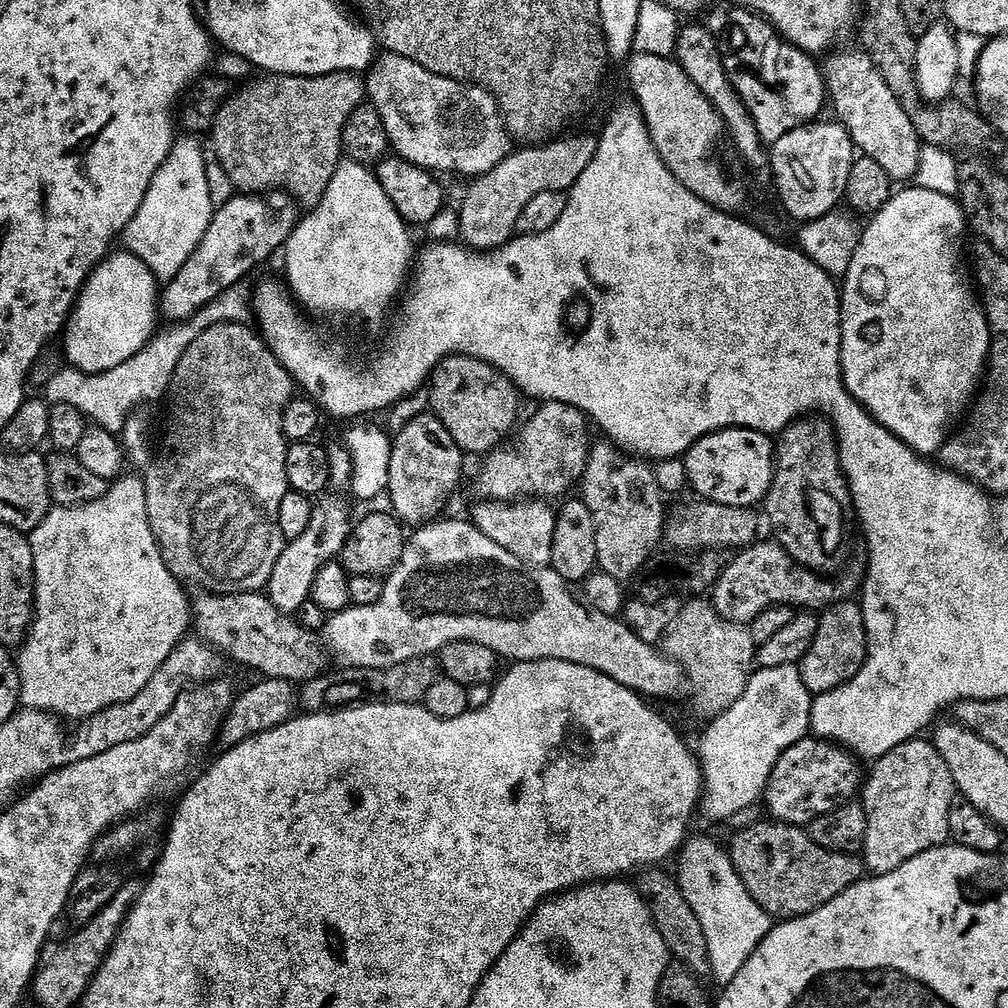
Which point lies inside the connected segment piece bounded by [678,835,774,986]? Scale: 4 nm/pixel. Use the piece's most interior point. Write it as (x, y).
(735, 924)

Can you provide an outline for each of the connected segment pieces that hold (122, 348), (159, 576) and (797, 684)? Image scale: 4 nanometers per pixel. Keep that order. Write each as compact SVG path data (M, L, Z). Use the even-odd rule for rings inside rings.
M109 258L102 261L102 263L93 270L91 276L88 277L88 281L85 282L84 289L80 291L80 296L76 299L76 306L73 308L72 314L68 318L68 323L62 333L62 341L64 340L64 352L68 355L67 363L73 368L79 368L81 372L105 372L106 370L114 370L114 366L122 366L122 362L126 362L134 354L141 352L141 350L143 350L143 348L152 341L152 337L157 335L158 327L156 328L156 323L159 322L160 316L162 320L161 281L158 279L156 273L150 270L150 266L146 261L135 258L127 259L128 260L115 260L115 258Z
M125 474L109 487L108 493L97 500L86 500L83 504L66 504L54 506L48 512L43 522L32 529L30 533L34 566L36 567L36 602L34 619L30 625L30 635L24 644L20 656L18 652L18 667L20 669L20 699L24 708L39 708L41 712L67 716L99 717L102 710L115 704L124 704L139 696L141 690L158 674L158 670L170 658L170 654L180 645L180 641L189 635L190 628L190 596L184 593L184 588L176 573L168 568L164 553L156 541L156 535L150 522L150 514L146 504L146 490L141 477Z
M786 664L784 666L774 666L773 668L760 668L753 671L748 678L748 685L742 694L742 698L738 698L738 702L734 702L734 706L730 706L730 710L726 710L722 715L715 717L711 721L712 724L704 732L704 737L700 740L700 748L698 747L698 755L700 758L700 767L704 770L704 791L702 793L702 812L705 812L712 820L728 820L731 816L736 816L739 812L747 810L751 804L761 803L762 797L768 791L768 783L772 777L774 766L782 754L786 754L786 750L790 750L790 746L797 744L799 740L805 739L809 735L812 727L812 702L814 693L808 688L799 667L795 664Z

